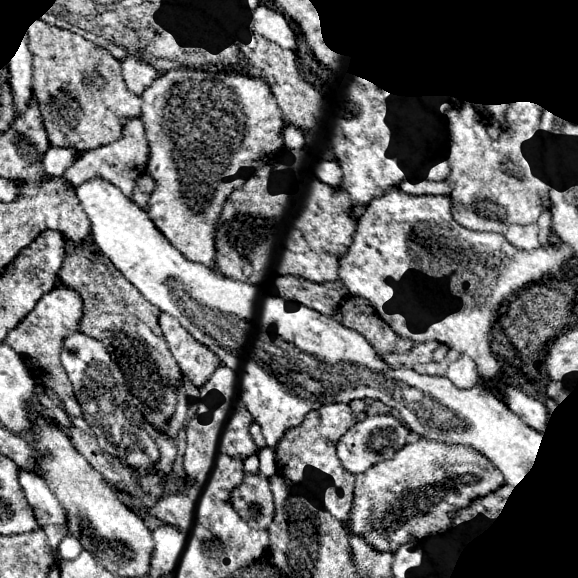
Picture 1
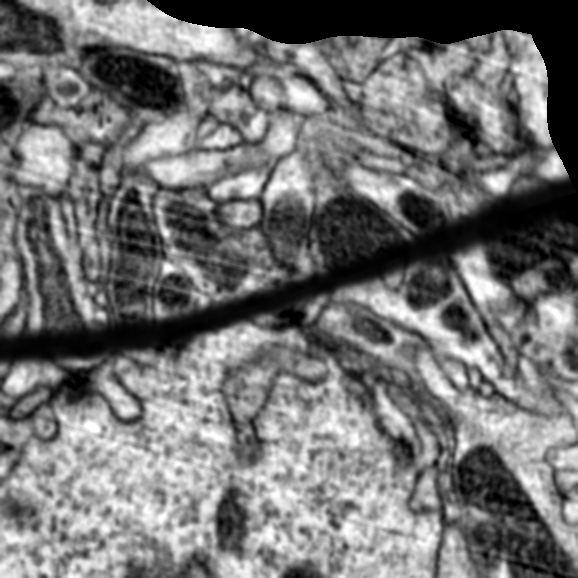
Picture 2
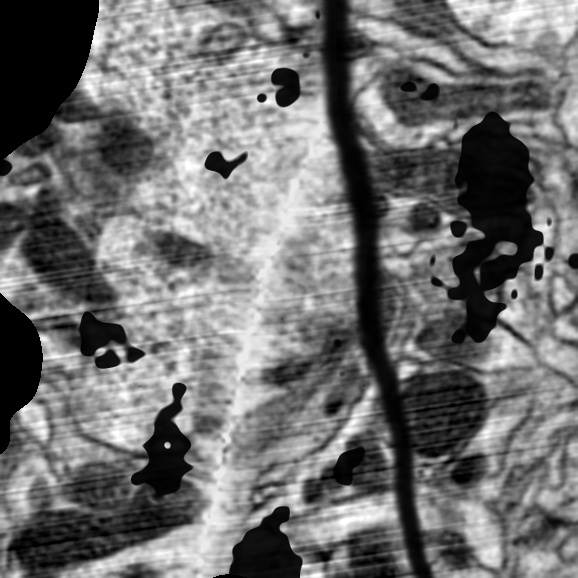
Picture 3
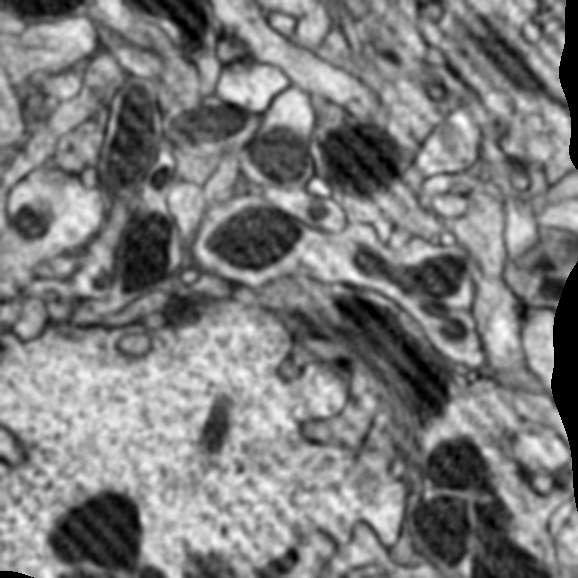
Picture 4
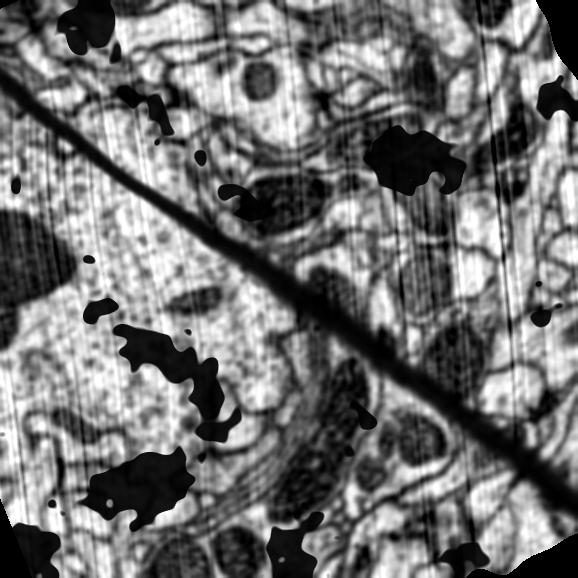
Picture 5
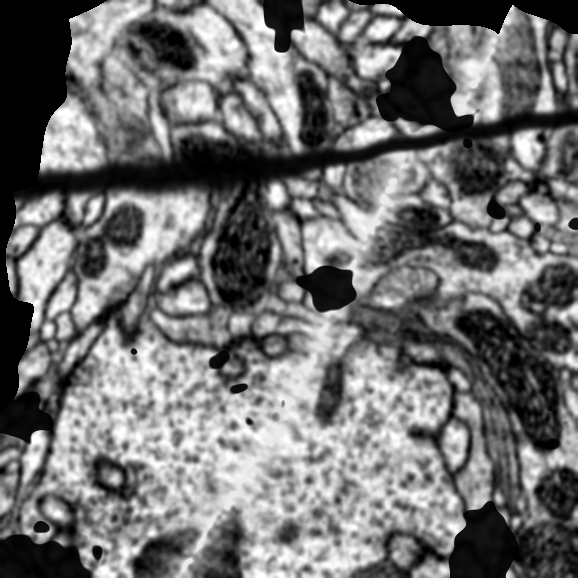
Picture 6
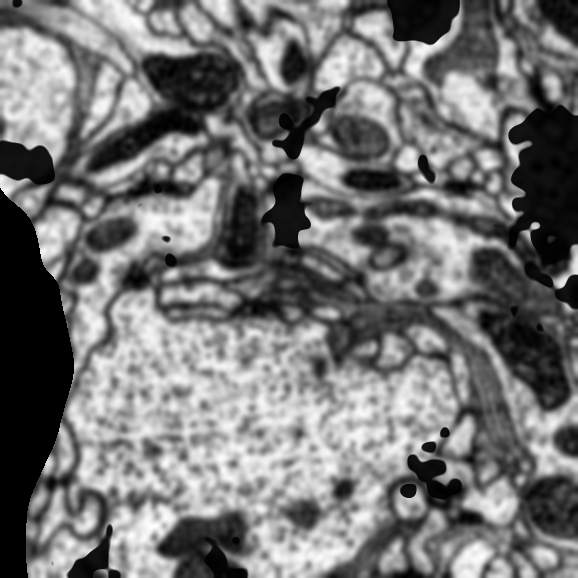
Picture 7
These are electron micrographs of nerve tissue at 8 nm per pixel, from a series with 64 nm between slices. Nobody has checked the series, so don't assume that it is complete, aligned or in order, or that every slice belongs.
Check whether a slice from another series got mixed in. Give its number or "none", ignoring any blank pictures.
1

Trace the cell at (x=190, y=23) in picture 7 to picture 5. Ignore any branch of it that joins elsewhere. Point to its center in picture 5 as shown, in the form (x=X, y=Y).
(x=458, y=100)

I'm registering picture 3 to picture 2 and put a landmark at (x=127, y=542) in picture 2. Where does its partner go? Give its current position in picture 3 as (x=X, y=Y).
(x=169, y=141)

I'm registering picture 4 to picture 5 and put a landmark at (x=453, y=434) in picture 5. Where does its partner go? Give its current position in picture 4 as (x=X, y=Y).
(x=452, y=245)

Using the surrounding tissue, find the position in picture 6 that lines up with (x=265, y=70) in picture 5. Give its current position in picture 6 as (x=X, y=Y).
(x=121, y=210)

